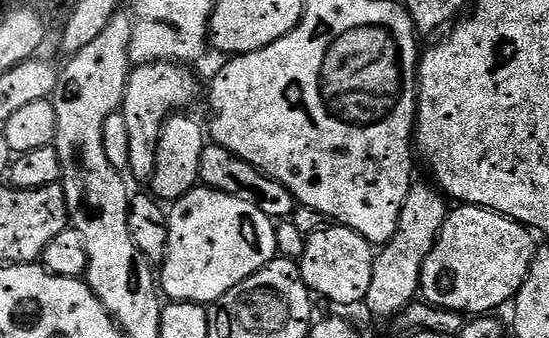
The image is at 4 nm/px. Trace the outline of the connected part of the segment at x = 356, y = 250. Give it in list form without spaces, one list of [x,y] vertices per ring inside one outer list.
[[[336,223],[326,224],[326,229],[317,229],[305,238],[305,250],[299,260],[303,283],[310,294],[326,297],[337,305],[358,305],[365,300],[371,287],[374,246],[354,229]]]

